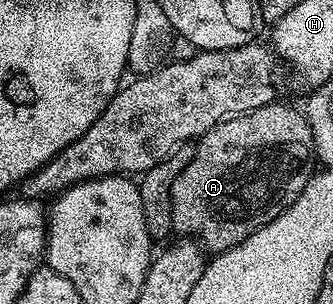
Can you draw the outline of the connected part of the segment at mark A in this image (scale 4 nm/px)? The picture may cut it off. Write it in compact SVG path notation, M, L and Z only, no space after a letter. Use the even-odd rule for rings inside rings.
M281 100L216 124L197 139L188 168L184 168L184 172L176 176L176 184L172 184L173 233L197 242L211 255L223 254L239 246L252 236L252 232L276 220L276 216L294 203L304 184L308 184L315 173L315 158L312 130L306 123L305 113L299 107L297 110L294 106L285 106Z

